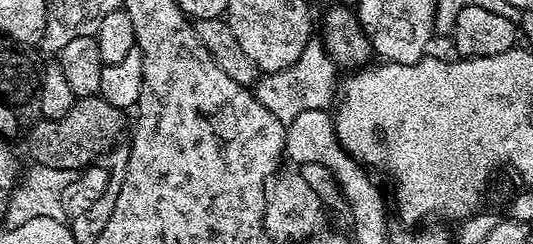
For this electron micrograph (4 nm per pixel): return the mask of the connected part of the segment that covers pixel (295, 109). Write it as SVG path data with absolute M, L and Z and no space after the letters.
M312 38L299 59L289 68L274 74L265 74L255 86L254 94L278 120L291 123L300 113L310 110L327 110L336 93L338 69L325 51L323 40Z

